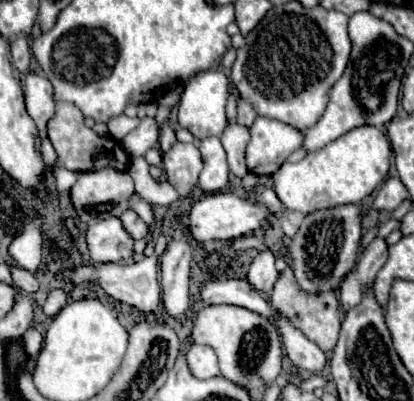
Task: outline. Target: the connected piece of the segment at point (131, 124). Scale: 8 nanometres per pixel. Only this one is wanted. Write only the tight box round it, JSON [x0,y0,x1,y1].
[108,115,140,139]

